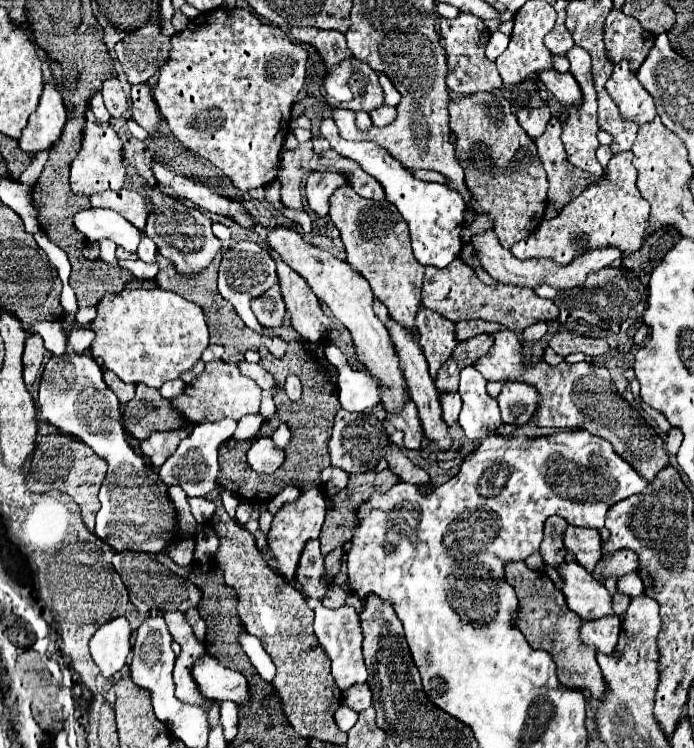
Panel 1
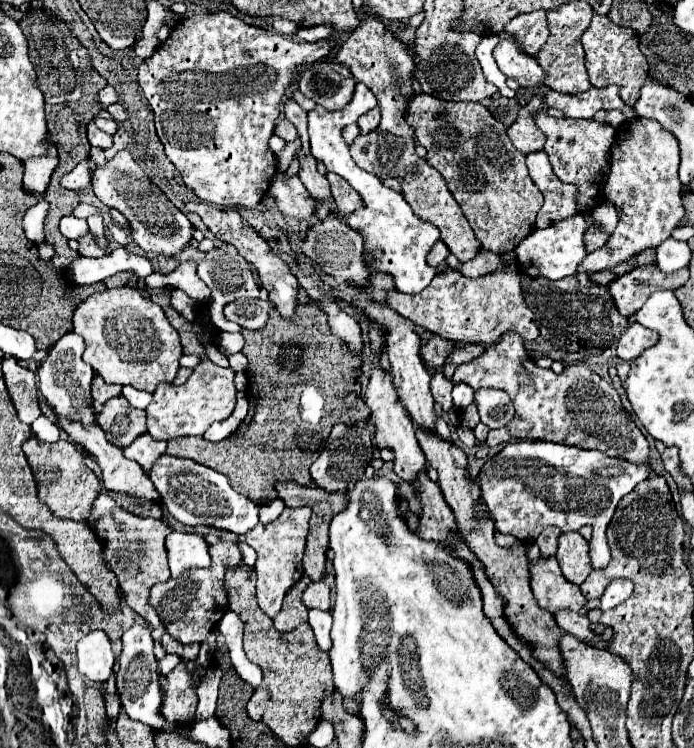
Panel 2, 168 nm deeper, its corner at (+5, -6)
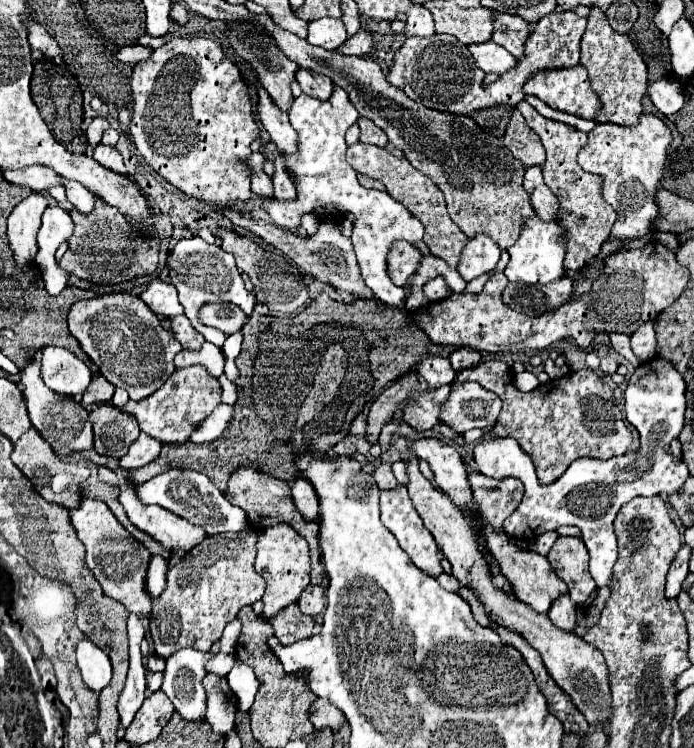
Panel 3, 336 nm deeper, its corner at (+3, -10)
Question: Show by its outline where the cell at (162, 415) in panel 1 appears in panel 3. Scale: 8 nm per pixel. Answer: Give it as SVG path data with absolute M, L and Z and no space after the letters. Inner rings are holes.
M102 403L94 411L90 411L90 423L94 427L94 449L100 455L106 455L106 457L112 457L112 455L122 457L122 455L126 455L128 447L140 435L140 427L138 427L138 421L134 419L134 415L126 415L124 411L116 409L112 403Z

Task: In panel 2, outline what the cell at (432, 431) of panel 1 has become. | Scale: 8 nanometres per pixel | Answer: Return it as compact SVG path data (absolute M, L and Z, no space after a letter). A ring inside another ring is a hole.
M416 431L416 437L418 437L418 443L426 455L428 465L438 471L438 483L440 483L442 495L458 521L458 527L460 527L464 541L468 543L470 551L480 559L480 563L486 569L488 579L492 579L492 585L496 585L496 591L506 601L504 613L506 613L510 627L516 631L516 635L520 635L522 639L526 639L534 647L534 655L546 667L550 667L556 675L566 675L564 663L560 659L560 649L558 649L558 641L560 641L560 635L564 635L564 631L560 631L552 613L538 607L538 603L532 595L532 589L528 583L526 544L518 541L514 547L500 547L494 541L494 523L488 517L488 511L482 511L482 509L476 511L476 505L480 503L480 487L476 485L474 479L470 479L468 457L460 447L442 441L438 435L436 435L436 439L432 439L430 435L424 435L424 431Z

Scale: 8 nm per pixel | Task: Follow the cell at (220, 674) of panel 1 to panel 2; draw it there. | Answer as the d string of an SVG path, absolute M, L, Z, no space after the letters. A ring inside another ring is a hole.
M180 663L174 671L170 671L166 677L162 677L160 691L162 691L162 707L160 715L166 721L192 721L194 711L198 705L196 687L200 685L200 679L204 675L204 669L196 671L196 683L190 685L188 673L184 673L184 663Z

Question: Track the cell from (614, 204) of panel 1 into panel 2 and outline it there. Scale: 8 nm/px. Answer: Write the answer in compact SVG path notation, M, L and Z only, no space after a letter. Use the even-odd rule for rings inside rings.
M480 251L474 259L462 263L458 267L458 273L462 273L464 277L480 277L488 271L496 271L496 269L516 269L516 261L510 265L502 265L500 255L490 253L490 251Z

